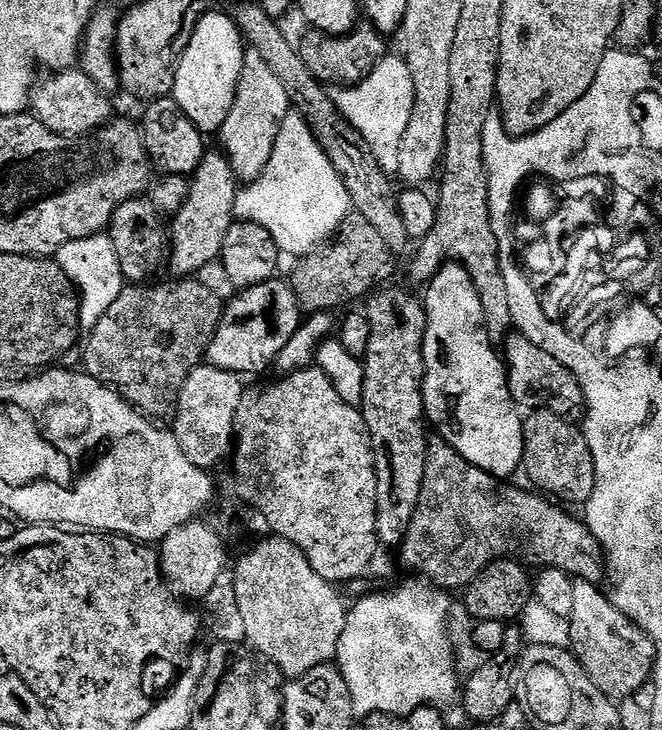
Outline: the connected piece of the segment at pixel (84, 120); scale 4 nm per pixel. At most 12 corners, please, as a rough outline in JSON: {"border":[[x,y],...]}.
{"border":[[79,67],[35,85],[30,108],[54,134],[88,136],[111,99]]}

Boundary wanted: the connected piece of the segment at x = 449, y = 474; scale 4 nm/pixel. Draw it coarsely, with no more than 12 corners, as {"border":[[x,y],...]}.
{"border":[[433,435],[401,562],[463,590],[495,560],[603,585],[604,547],[551,499]]}

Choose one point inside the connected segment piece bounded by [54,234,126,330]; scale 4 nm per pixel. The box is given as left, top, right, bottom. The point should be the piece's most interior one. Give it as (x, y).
(91, 263)

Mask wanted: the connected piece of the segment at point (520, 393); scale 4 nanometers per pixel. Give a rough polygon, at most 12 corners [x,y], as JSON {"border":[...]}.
{"border":[[513,331],[503,341],[521,409],[585,411],[577,373]]}

